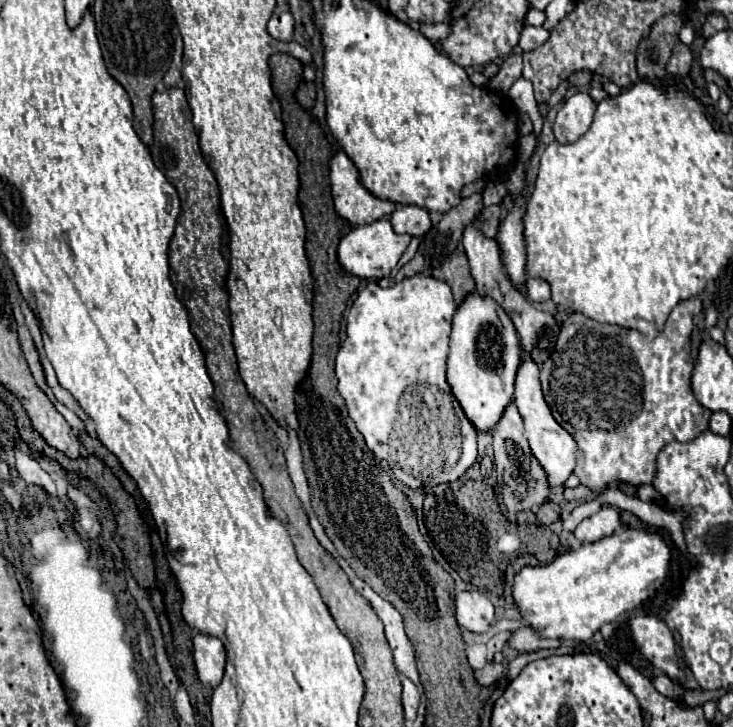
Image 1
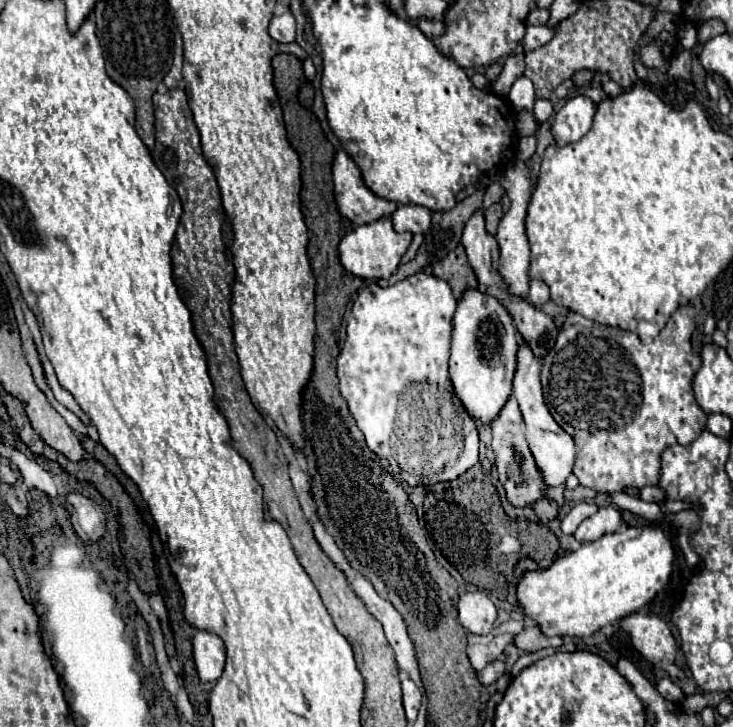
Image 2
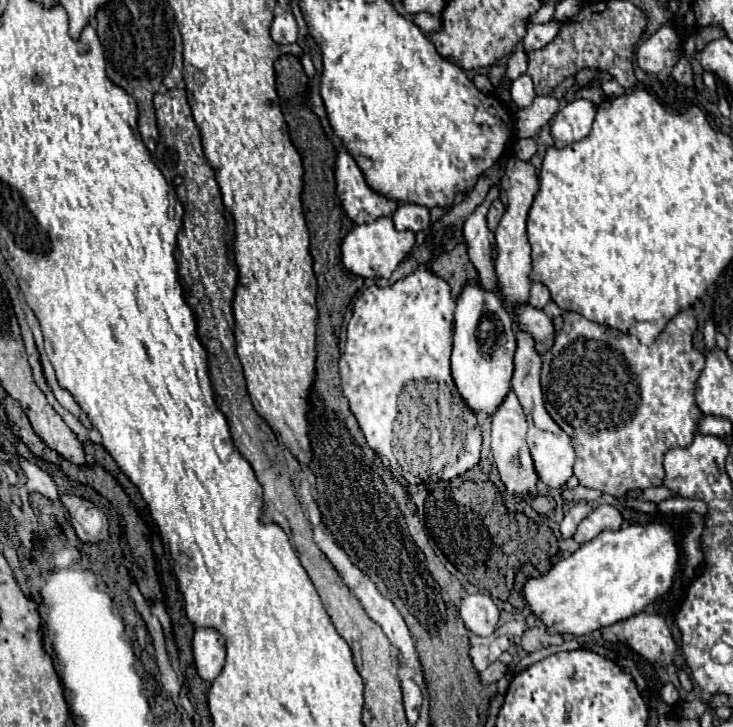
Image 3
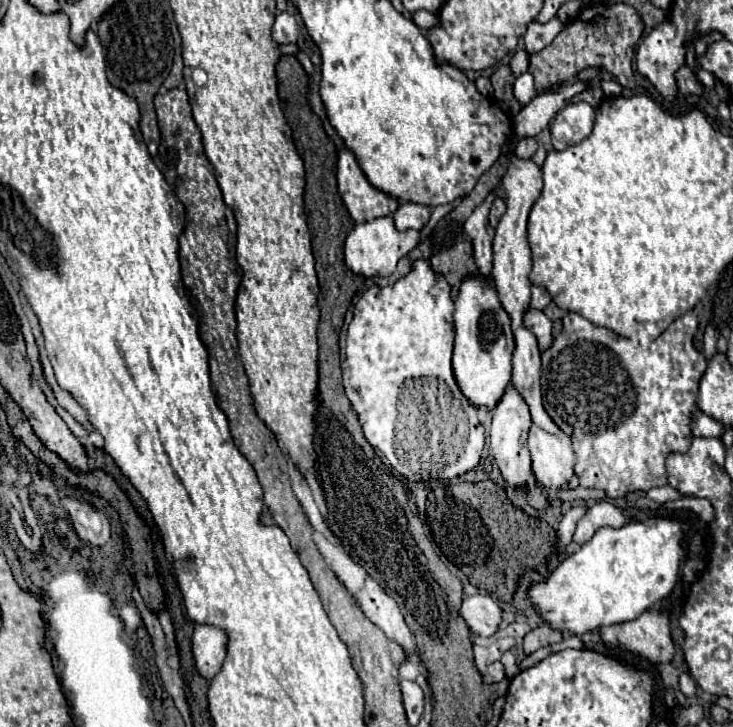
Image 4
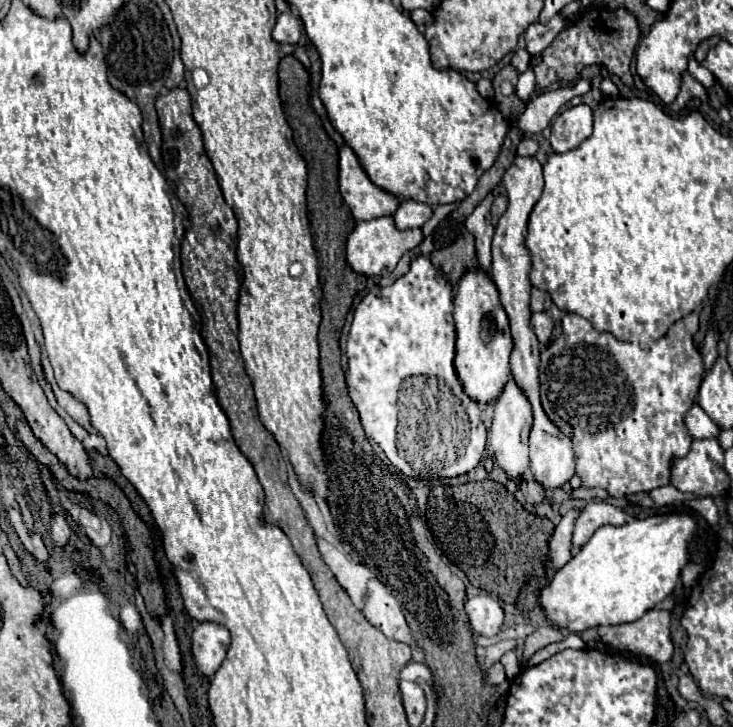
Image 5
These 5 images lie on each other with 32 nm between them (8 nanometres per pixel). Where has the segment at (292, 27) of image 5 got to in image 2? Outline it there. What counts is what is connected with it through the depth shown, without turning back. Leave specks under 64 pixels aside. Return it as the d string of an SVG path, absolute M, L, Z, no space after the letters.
M284 12L284 14L274 16L274 18L270 20L268 32L270 32L270 36L272 36L276 42L294 42L296 22L294 22L292 12Z

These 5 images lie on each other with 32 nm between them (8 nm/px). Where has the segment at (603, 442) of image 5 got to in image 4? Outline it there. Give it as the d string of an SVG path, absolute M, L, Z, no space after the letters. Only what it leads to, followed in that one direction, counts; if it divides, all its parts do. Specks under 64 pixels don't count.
M689 311L676 318L668 328L666 332L662 332L656 340L654 340L654 346L650 348L642 348L638 342L630 340L630 338L622 338L618 336L616 332L608 330L608 328L600 328L600 326L594 326L592 322L588 322L586 318L582 318L580 314L576 312L568 312L564 316L564 328L560 332L560 336L556 336L552 348L548 348L546 352L542 352L542 396L544 396L544 408L548 412L548 416L558 424L558 428L562 428L570 438L572 438L572 444L574 444L574 452L576 452L576 466L574 466L574 474L580 478L580 486L586 486L586 488L598 488L598 490L604 490L610 498L622 498L626 496L628 492L634 492L634 490L650 490L650 488L656 488L656 486L664 486L666 484L666 456L670 452L686 452L692 444L692 428L690 428L690 422L692 422L692 414L698 410L696 408L696 392L698 392L698 380L702 378L704 370L706 370L706 358L698 351L693 344L693 338L698 330L698 319L693 311Z

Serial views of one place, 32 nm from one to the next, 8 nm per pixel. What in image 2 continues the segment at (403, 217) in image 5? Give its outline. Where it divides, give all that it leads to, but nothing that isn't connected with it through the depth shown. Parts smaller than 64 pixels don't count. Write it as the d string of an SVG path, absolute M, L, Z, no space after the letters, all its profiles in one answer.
M400 204L392 214L392 224L396 232L422 234L430 228L430 210L414 204Z

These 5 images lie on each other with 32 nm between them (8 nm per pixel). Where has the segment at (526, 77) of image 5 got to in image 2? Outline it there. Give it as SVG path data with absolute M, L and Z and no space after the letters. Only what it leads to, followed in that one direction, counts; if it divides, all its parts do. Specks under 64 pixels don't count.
M520 76L510 92L508 92L508 98L510 102L518 108L518 110L532 110L534 108L534 102L536 102L536 96L534 96L534 86L532 82L526 78L526 76Z

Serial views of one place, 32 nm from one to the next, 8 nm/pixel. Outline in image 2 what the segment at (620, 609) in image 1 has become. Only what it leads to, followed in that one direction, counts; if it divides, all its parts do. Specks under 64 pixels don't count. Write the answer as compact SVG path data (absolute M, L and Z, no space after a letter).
M632 528L604 534L594 542L584 542L576 552L560 556L546 570L528 570L520 576L516 584L516 598L526 618L530 618L544 636L568 636L568 638L588 638L604 624L628 616L642 606L646 606L658 592L662 592L670 580L674 564L674 546L670 536L662 528Z

